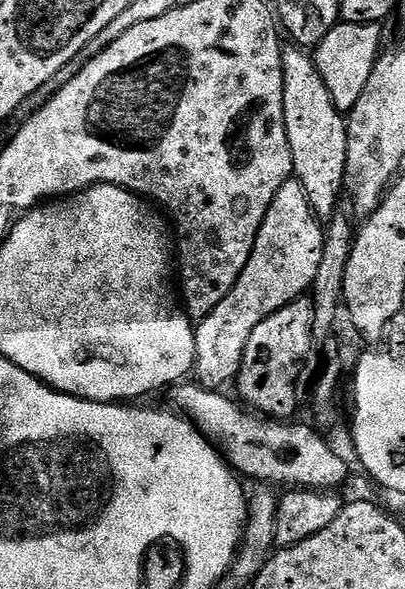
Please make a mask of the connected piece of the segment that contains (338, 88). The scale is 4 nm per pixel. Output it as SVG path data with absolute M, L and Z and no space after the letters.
M340 22L333 30L329 30L329 34L325 34L323 41L314 49L315 65L339 112L350 114L353 106L357 106L357 98L361 98L361 90L365 90L365 86L369 82L369 74L373 74L375 63L379 61L381 49L384 47L384 45L382 46L383 32L381 29L379 24Z

